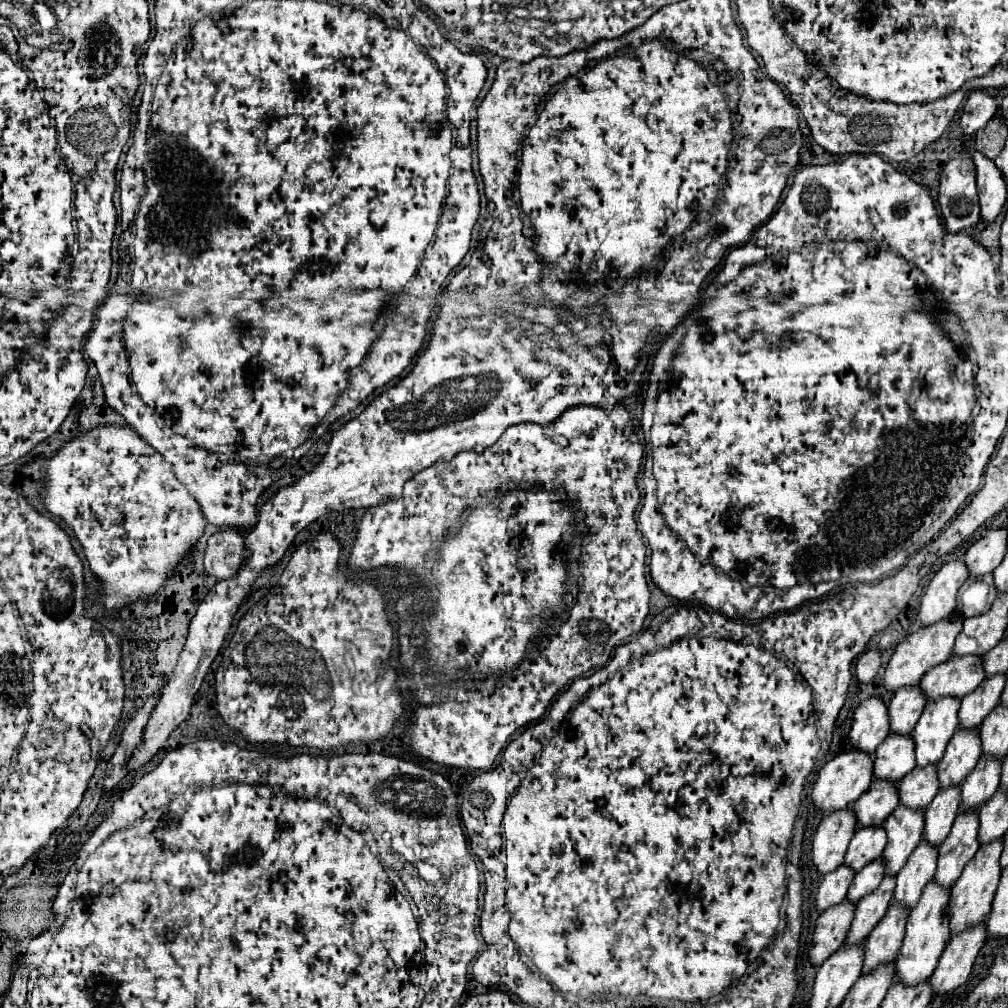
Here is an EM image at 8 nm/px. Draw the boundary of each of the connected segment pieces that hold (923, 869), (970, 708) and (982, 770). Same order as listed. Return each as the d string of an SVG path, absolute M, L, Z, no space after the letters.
M922 840L918 848L912 852L906 866L896 876L894 902L898 902L898 906L910 910L914 904L918 904L922 888L934 878L936 858L938 850L930 846L926 840Z
M992 676L984 680L976 692L970 692L970 696L964 696L958 710L958 726L962 730L976 730L982 720L996 708L1000 702L1000 694L1004 688L1006 676Z
M982 756L976 768L962 784L962 810L978 812L978 808L994 796L1000 786L1000 760Z

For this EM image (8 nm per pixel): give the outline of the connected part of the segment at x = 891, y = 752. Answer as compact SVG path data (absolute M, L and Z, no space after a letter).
M888 736L874 754L874 778L898 782L914 768L914 740L910 736Z

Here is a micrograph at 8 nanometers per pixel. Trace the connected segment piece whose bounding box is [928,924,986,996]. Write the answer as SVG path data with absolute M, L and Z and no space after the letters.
M978 924L970 932L952 936L952 940L946 944L946 948L938 960L934 974L928 978L928 982L932 984L930 986L932 996L954 992L968 980L974 958L980 952L984 940L986 940L984 924Z

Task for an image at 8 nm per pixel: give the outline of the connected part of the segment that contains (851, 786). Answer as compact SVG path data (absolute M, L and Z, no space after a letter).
M856 750L838 754L836 758L832 758L830 762L826 762L820 768L818 778L814 782L814 788L812 788L812 802L816 804L816 808L824 816L830 812L836 812L836 810L844 810L848 804L856 802L862 792L866 792L866 788L872 782L870 772L872 772L872 758L868 754L856 752Z

